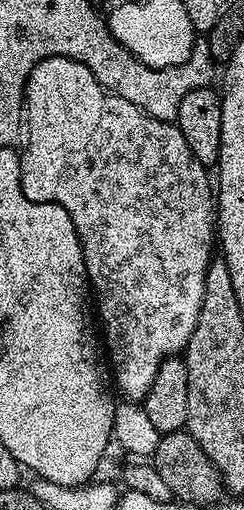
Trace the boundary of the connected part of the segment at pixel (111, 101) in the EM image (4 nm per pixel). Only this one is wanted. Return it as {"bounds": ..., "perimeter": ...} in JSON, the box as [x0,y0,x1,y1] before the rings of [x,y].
{"bounds":[21,57,216,401],"perimeter":[[[48,57],[34,66],[26,82],[24,123],[28,128],[28,134],[25,136],[26,151],[21,152],[24,197],[28,197],[28,201],[60,205],[64,213],[72,217],[72,225],[76,225],[76,233],[80,237],[84,253],[86,275],[96,296],[96,315],[100,320],[101,334],[104,336],[104,351],[105,354],[106,351],[110,354],[110,363],[114,366],[114,379],[122,390],[121,398],[126,401],[145,400],[150,386],[156,381],[160,365],[165,359],[181,356],[185,352],[200,317],[204,297],[204,277],[216,255],[216,195],[212,190],[211,176],[210,179],[206,176],[207,164],[196,161],[192,149],[188,149],[188,141],[184,141],[184,133],[180,133],[177,125],[161,123],[156,117],[132,105],[132,101],[124,101],[124,97],[113,95],[111,91],[99,85],[96,77],[85,65],[68,57]]]}

